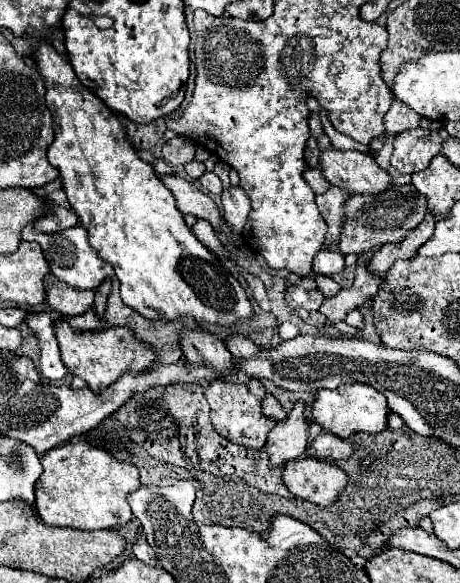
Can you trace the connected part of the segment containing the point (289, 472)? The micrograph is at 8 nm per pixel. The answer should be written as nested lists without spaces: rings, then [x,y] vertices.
[[[312,457],[296,459],[286,463],[284,485],[306,501],[312,501],[320,507],[332,505],[344,487],[348,485],[348,475],[334,463],[322,463]]]

